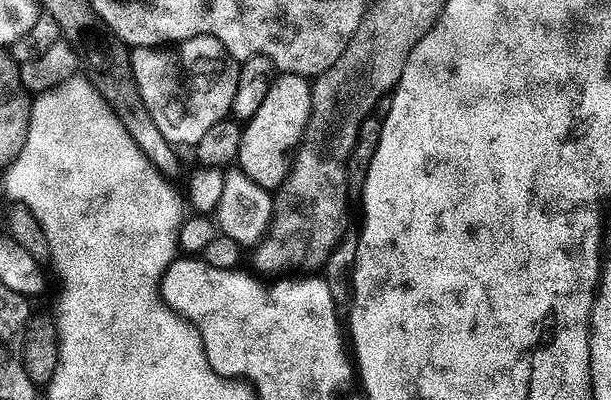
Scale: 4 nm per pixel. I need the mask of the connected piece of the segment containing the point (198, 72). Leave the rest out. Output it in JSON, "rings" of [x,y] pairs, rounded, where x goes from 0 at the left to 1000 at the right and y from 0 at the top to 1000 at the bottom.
{"rings":[[[329,88],[314,93],[290,113],[268,118],[223,118],[213,128],[216,193],[223,193],[223,213],[229,223],[229,243],[236,243],[236,263],[242,263],[242,283],[249,283],[249,303],[255,303],[255,323],[268,333],[277,358],[296,363],[311,358],[322,363],[331,343],[354,303],[372,295],[378,285],[380,243],[386,243],[386,203],[391,160],[354,103],[354,93]]]}

